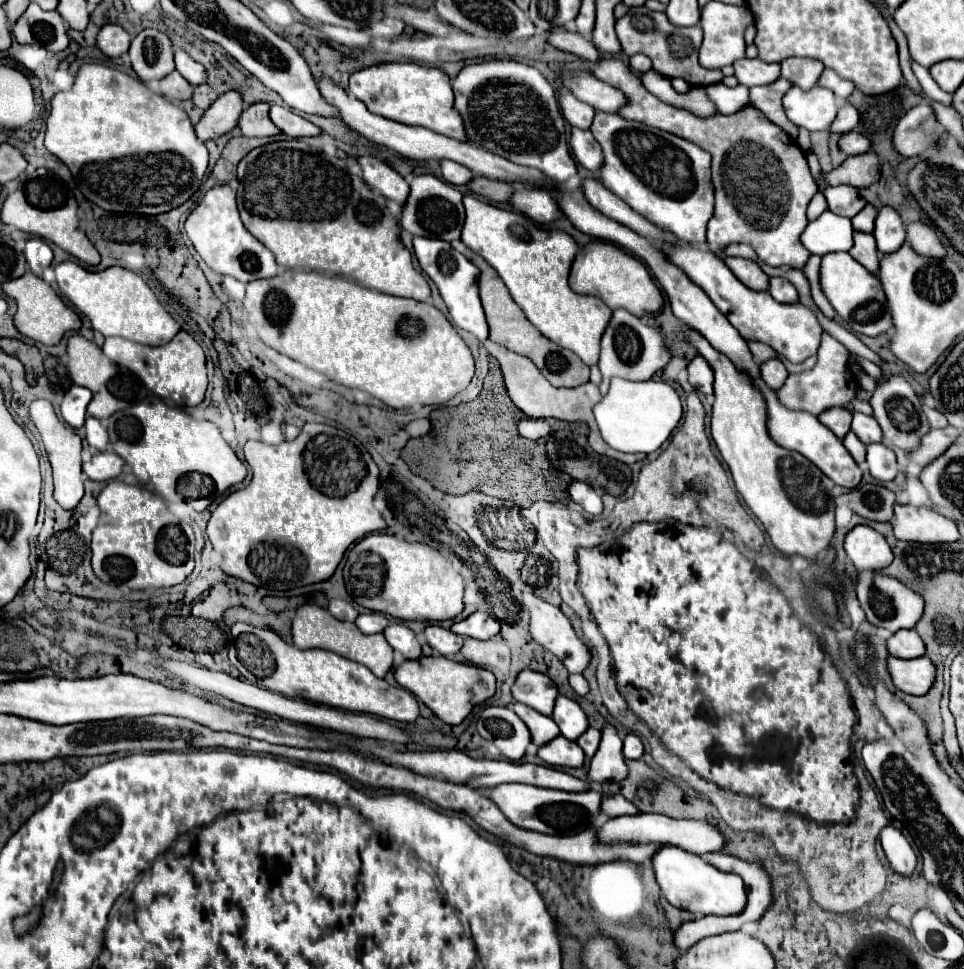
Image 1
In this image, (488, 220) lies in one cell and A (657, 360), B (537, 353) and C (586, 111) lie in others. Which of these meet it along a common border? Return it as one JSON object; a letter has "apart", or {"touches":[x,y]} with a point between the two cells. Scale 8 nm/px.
{"A":{"touches":[602,336]},"B":{"touches":[520,306]},"C":"apart"}

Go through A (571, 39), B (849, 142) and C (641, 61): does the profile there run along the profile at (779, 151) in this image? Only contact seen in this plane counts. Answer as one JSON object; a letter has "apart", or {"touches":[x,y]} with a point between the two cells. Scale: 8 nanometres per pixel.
{"A":{"touches":[596,60]},"B":"apart","C":{"touches":[634,70]}}

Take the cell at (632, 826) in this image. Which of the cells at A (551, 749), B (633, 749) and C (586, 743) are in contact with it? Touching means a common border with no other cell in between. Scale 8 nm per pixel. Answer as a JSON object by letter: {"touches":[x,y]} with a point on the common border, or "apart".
{"A":"apart","B":"apart","C":"apart"}

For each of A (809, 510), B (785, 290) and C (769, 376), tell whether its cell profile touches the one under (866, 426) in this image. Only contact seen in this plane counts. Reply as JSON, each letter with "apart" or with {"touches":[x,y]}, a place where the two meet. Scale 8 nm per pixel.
{"A":"apart","B":"apart","C":"apart"}

